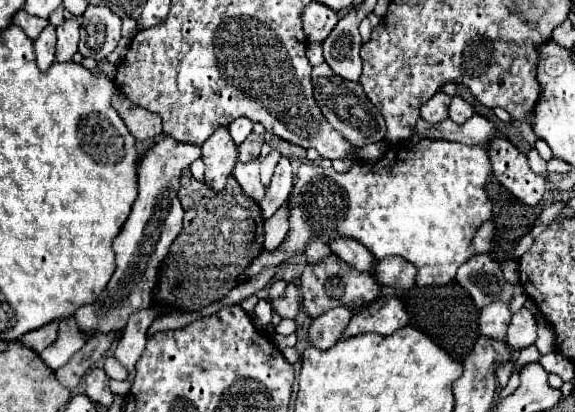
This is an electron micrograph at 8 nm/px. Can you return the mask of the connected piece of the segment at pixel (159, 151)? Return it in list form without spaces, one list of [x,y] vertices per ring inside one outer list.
[[[164,136],[154,148],[148,150],[148,154],[144,156],[140,168],[138,168],[138,196],[132,204],[132,212],[128,216],[128,222],[122,226],[120,234],[114,238],[114,244],[112,244],[112,250],[116,254],[116,272],[114,276],[110,278],[110,282],[106,284],[106,288],[102,290],[102,294],[94,300],[94,304],[86,304],[86,306],[80,306],[76,312],[74,312],[74,320],[80,328],[82,334],[86,334],[88,338],[96,336],[96,334],[108,334],[108,332],[118,332],[126,326],[128,318],[132,312],[136,310],[142,310],[142,308],[148,308],[150,306],[150,290],[154,288],[156,280],[158,280],[158,268],[160,268],[160,262],[164,260],[164,256],[168,254],[168,248],[170,244],[174,242],[174,238],[180,234],[182,230],[182,216],[184,216],[184,210],[178,202],[178,188],[180,188],[180,174],[186,166],[190,166],[196,158],[200,158],[200,148],[194,146],[194,144],[184,144],[184,142],[178,142],[170,136]]]

